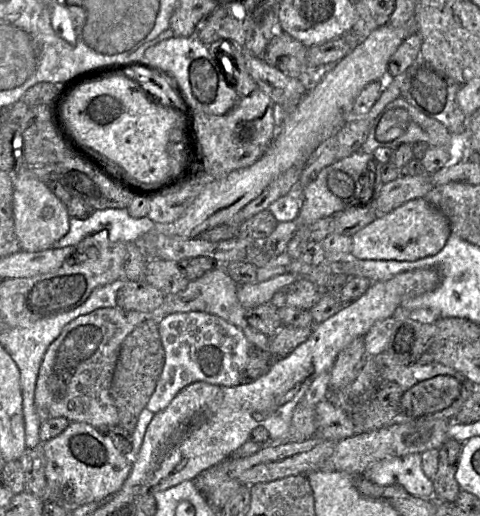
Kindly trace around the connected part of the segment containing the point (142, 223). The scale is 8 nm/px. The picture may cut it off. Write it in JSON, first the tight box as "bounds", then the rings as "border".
{"bounds":[52,208,154,248],"border":[[[127,208],[95,209],[86,219],[70,217],[68,232],[52,248],[75,246],[86,236],[101,230],[107,230],[112,242],[138,241],[154,225],[147,216],[131,217]]]}

